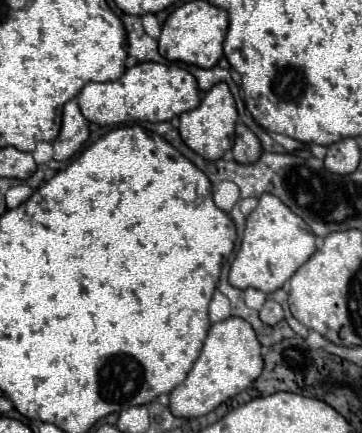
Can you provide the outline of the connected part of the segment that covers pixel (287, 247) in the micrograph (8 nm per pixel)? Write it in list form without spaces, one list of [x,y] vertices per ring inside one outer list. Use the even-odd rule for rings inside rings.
[[[265,193],[259,205],[246,219],[241,247],[231,263],[229,283],[237,289],[259,289],[263,293],[277,291],[311,255],[315,253],[315,235],[279,197]]]

